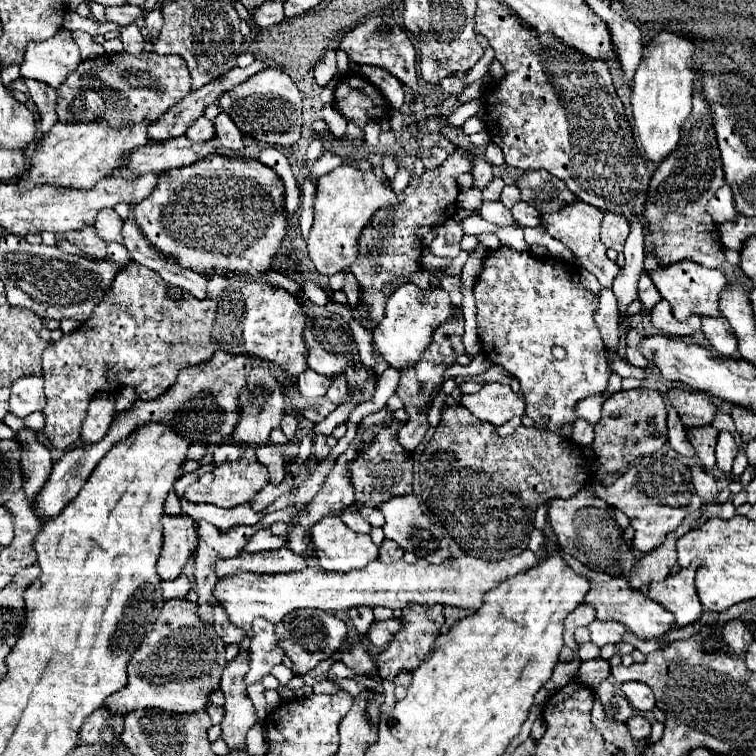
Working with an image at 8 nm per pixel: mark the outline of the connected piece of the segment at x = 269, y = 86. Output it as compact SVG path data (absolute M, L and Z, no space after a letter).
M268 67L258 71L232 91L226 91L226 95L220 97L220 107L242 133L270 147L286 147L290 143L300 143L302 139L310 141L310 135L314 135L314 119L308 117L304 121L302 93L282 69Z

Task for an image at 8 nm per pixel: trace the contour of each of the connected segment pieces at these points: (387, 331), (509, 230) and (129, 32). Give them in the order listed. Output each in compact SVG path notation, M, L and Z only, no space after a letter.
M414 283L400 285L386 305L386 317L380 323L378 331L374 331L374 345L380 351L380 355L398 371L404 371L408 367L414 367L422 353L426 351L426 345L432 343L434 331L454 317L454 305L444 289L430 289L422 291Z
M504 227L496 235L498 235L498 239L502 243L506 243L506 245L518 249L518 251L528 251L528 243L524 241L524 231L522 229L518 229L518 227Z
M134 23L122 27L120 39L122 39L122 43L124 43L124 51L126 51L126 53L136 55L136 53L140 53L140 51L144 49L144 37L142 37L142 33L140 33L140 27L134 25Z

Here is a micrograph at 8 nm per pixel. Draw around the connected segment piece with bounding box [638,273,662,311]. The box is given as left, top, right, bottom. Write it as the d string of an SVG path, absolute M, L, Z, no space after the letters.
M642 273L640 275L640 285L638 285L638 299L642 301L642 305L644 305L644 309L646 311L652 311L652 307L662 299L660 295L658 295L658 289L654 287L654 283L650 281L650 277L646 275L646 273Z

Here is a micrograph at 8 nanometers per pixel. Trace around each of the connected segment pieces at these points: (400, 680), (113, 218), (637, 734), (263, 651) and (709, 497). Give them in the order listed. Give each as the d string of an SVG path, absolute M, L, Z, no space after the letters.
M400 673L394 677L394 685L396 685L396 699L402 699L402 695L406 695L406 689L412 681L410 673Z
M102 209L98 215L96 215L96 231L98 235L108 243L108 241L114 241L114 243L122 243L122 219L120 215L114 211L114 209Z
M636 715L628 721L628 729L630 729L630 735L632 739L648 739L650 737L650 721L642 715Z
M256 619L250 657L248 657L250 671L244 677L246 685L262 681L262 677L270 675L270 669L282 663L282 659L284 659L284 651L282 647L278 647L278 635L274 631L274 625L266 619Z
M694 467L692 469L692 483L694 483L698 495L706 503L716 503L716 505L720 503L718 501L718 487L716 487L716 481L714 481L714 477L710 473L702 471L700 467Z

